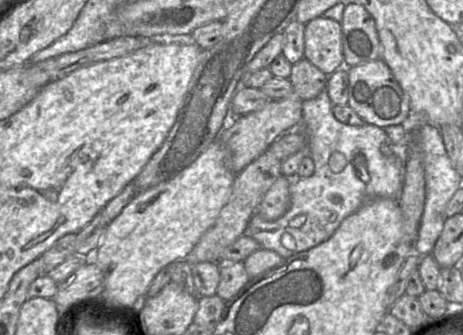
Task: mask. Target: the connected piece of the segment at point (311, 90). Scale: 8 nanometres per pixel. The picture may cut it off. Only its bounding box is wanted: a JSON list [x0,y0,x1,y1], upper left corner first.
[289,58,328,100]

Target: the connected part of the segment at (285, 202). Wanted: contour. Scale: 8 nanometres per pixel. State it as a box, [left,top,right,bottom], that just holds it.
[256,175,292,221]

